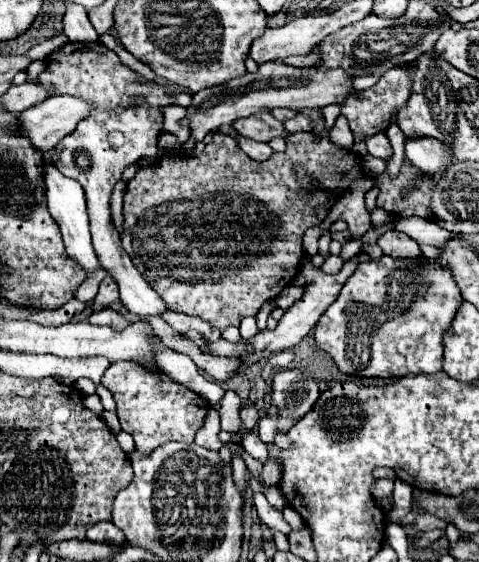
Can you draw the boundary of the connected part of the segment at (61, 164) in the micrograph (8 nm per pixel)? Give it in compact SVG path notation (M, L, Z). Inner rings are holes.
M93 41L89 45L81 45L81 43L65 43L61 49L53 51L51 55L45 57L45 71L39 75L39 83L45 85L45 89L49 89L49 95L71 95L71 97L81 97L91 101L93 105L93 113L89 113L89 117L85 117L85 121L77 123L77 129L69 135L63 137L61 143L55 145L55 155L53 155L53 163L55 167L65 175L71 177L75 181L81 183L81 187L85 189L85 197L87 197L87 213L89 213L89 229L91 229L91 239L93 239L93 249L97 253L97 257L101 257L101 267L117 281L119 291L121 291L121 301L123 305L141 317L147 315L159 315L161 311L167 311L165 303L161 301L161 297L157 297L157 293L153 293L151 285L141 277L141 273L135 269L135 265L131 263L131 257L125 253L125 249L121 247L121 239L119 233L113 227L111 221L111 211L109 211L109 199L111 199L111 191L115 187L115 183L121 179L121 173L125 171L125 167L133 165L135 161L143 159L143 157L153 157L159 153L159 133L163 131L163 109L169 105L181 105L181 107L189 107L191 105L191 95L189 93L167 93L161 85L145 85L137 81L137 73L131 71L127 65L121 63L121 59L117 57L115 51L107 49L101 41ZM129 97L145 97L147 105L131 105L129 107Z

